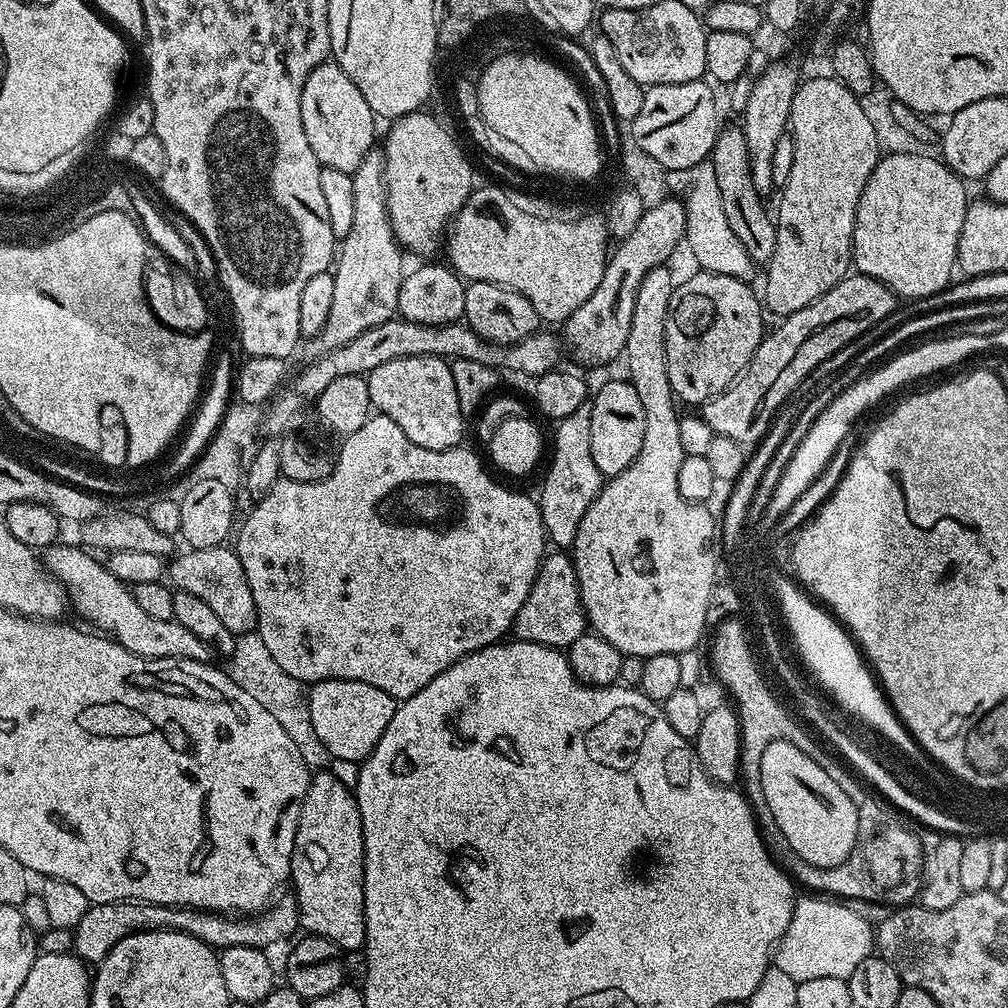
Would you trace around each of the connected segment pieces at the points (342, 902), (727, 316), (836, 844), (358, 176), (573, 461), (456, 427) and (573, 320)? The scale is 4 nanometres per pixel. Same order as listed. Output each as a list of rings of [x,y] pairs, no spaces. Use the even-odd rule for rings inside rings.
[[[331,770],[319,771],[308,781],[294,838],[290,884],[296,887],[296,908],[305,933],[326,938],[345,953],[363,949],[366,918],[362,814],[358,814],[355,791],[338,782]]]
[[[697,271],[696,276],[675,285],[670,298],[670,310],[666,318],[666,366],[672,394],[677,401],[702,406],[708,400],[722,395],[752,361],[760,341],[766,335],[765,309],[759,295],[751,292],[749,285],[738,278],[726,278],[722,274]]]
[[[775,740],[762,750],[762,766],[760,781],[762,794],[769,806],[769,812],[777,823],[778,830],[786,836],[791,855],[810,862],[810,866],[834,867],[838,862],[846,862],[850,850],[854,850],[854,842],[858,838],[858,804],[852,798],[849,789],[838,786],[834,782],[831,771],[820,765],[815,756],[806,754],[794,746],[794,742]]]
[[[372,147],[362,158],[362,166],[352,173],[354,182],[354,223],[350,225],[350,234],[342,237],[338,244],[338,255],[334,260],[334,299],[330,306],[325,325],[316,336],[311,337],[313,353],[323,354],[346,342],[354,342],[358,334],[366,334],[374,326],[393,319],[397,315],[398,290],[406,275],[404,256],[400,243],[388,221],[388,199],[384,189],[384,153],[379,147]]]
[[[585,406],[574,410],[570,418],[562,418],[555,425],[556,433],[550,436],[550,452],[552,461],[548,464],[548,473],[544,476],[544,485],[540,488],[538,503],[540,517],[544,523],[544,534],[552,540],[557,549],[571,549],[574,538],[578,534],[578,526],[582,522],[582,514],[590,506],[590,502],[600,493],[602,477],[598,466],[594,466],[594,454],[590,454],[590,414],[591,407]]]
[[[415,356],[398,358],[378,366],[378,370],[366,377],[372,407],[381,416],[389,416],[410,442],[426,446],[426,450],[455,448],[464,436],[466,418],[458,406],[458,394],[454,391],[454,374],[447,359],[439,356]]]
[[[667,198],[658,202],[653,208],[645,207],[644,213],[637,226],[628,237],[621,239],[615,245],[610,259],[604,265],[602,282],[598,282],[598,290],[570,318],[562,325],[562,340],[565,345],[572,347],[572,352],[584,364],[608,364],[612,359],[619,357],[626,346],[626,338],[630,335],[630,318],[634,318],[634,298],[638,298],[638,286],[642,286],[642,278],[650,274],[650,270],[659,268],[669,263],[668,259],[676,252],[676,247],[681,247],[688,230],[688,210],[683,199],[673,200]]]

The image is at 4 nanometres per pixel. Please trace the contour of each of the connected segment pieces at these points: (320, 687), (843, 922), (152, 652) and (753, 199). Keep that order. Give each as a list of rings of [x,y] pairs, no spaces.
[[[320,680],[311,685],[309,692],[312,693],[309,696],[307,693],[306,707],[310,722],[332,760],[367,760],[374,746],[378,746],[378,738],[382,738],[386,726],[390,726],[390,718],[394,718],[398,707],[398,701],[386,694],[386,690],[378,690],[378,686],[366,682]]]
[[[816,894],[797,899],[790,926],[774,948],[774,967],[790,974],[797,982],[806,978],[842,978],[847,980],[858,962],[874,952],[874,928],[866,918],[848,910],[836,898],[821,898]]]
[[[57,542],[43,553],[42,563],[48,569],[52,579],[58,581],[66,593],[67,603],[93,629],[107,634],[116,643],[121,644],[130,654],[138,654],[142,658],[157,660],[158,658],[178,658],[194,662],[209,663],[214,653],[211,648],[186,630],[178,621],[166,618],[154,618],[146,614],[142,606],[138,606],[135,595],[129,585],[118,579],[115,574],[100,561],[95,560],[91,551],[83,547],[71,548],[65,542]]]
[[[741,127],[721,129],[717,133],[715,146],[710,157],[710,174],[717,179],[721,191],[722,210],[729,227],[737,235],[751,260],[757,265],[767,265],[776,245],[776,226],[771,215],[764,210],[765,201],[760,197],[751,181],[749,151],[746,150],[744,131]]]

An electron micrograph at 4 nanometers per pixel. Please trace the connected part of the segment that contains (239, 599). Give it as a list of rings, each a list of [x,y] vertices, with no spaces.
[[[228,546],[189,549],[186,554],[173,557],[166,574],[169,583],[179,591],[195,594],[202,598],[210,610],[218,615],[230,632],[237,636],[253,631],[256,626],[257,610],[254,607],[254,596],[246,580],[246,572],[241,559]]]

